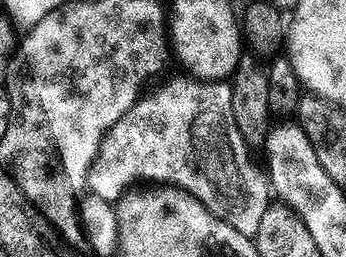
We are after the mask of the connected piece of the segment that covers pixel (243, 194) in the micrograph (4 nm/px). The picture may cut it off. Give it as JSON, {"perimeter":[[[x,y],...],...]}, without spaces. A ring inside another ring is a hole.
{"perimeter":[[[197,77],[173,78],[153,96],[142,97],[136,106],[115,123],[101,142],[100,151],[89,173],[88,193],[114,204],[134,189],[136,182],[164,184],[185,190],[202,202],[219,220],[231,224],[235,232],[253,238],[259,232],[263,212],[271,205],[269,175],[262,163],[253,159],[249,139],[243,136],[231,108],[232,85],[228,81],[201,81]]]}

